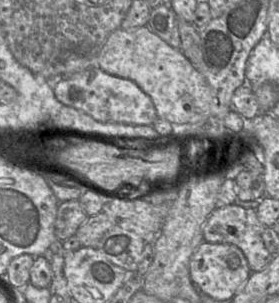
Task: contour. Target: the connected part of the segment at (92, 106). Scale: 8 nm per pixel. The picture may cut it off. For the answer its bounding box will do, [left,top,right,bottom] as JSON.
[52,67,158,125]

